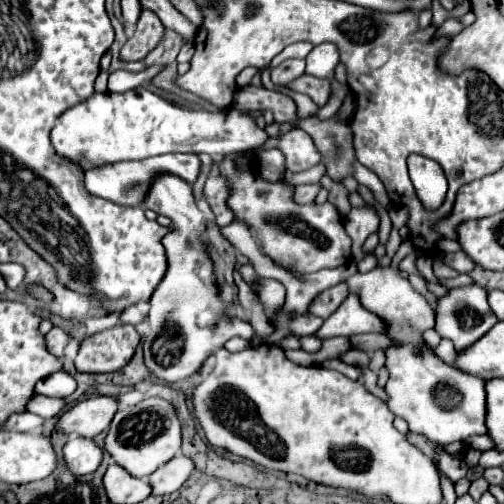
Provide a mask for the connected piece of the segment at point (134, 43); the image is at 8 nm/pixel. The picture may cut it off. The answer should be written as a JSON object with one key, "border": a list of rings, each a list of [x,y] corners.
{"border":[[[149,9],[141,11],[133,37],[121,49],[121,61],[141,61],[163,37],[163,23]]]}

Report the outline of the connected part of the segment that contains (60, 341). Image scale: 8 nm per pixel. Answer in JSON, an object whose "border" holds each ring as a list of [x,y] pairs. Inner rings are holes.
{"border":[[[53,327],[45,335],[45,345],[49,347],[49,353],[53,353],[55,357],[63,357],[63,349],[65,349],[67,343],[69,343],[69,337],[61,329],[57,329],[57,327]]]}

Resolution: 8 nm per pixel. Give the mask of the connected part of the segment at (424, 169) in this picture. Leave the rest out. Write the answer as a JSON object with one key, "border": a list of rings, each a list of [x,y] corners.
{"border":[[[411,154],[407,165],[413,187],[423,207],[429,211],[439,209],[447,193],[447,179],[443,175],[443,169],[433,159],[418,154]]]}

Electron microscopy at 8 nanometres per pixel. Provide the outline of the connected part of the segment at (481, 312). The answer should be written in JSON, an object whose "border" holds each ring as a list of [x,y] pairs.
{"border":[[[479,285],[457,287],[457,289],[451,289],[447,297],[439,299],[435,331],[441,337],[451,339],[455,343],[455,349],[461,351],[461,349],[473,345],[477,339],[481,339],[497,321],[499,319],[493,313],[493,309],[489,307],[489,303],[487,303],[487,291],[483,287],[479,287]]]}

